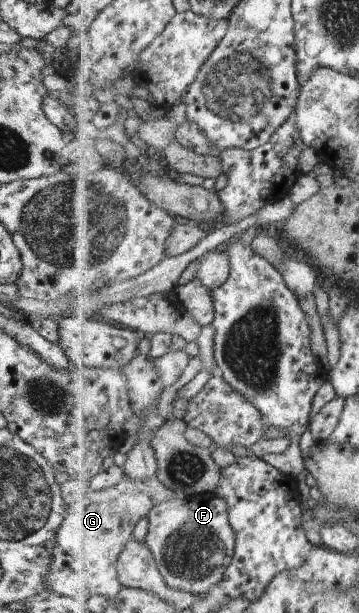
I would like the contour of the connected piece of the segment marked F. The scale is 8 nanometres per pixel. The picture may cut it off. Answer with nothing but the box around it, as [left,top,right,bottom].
[145,492,236,595]

